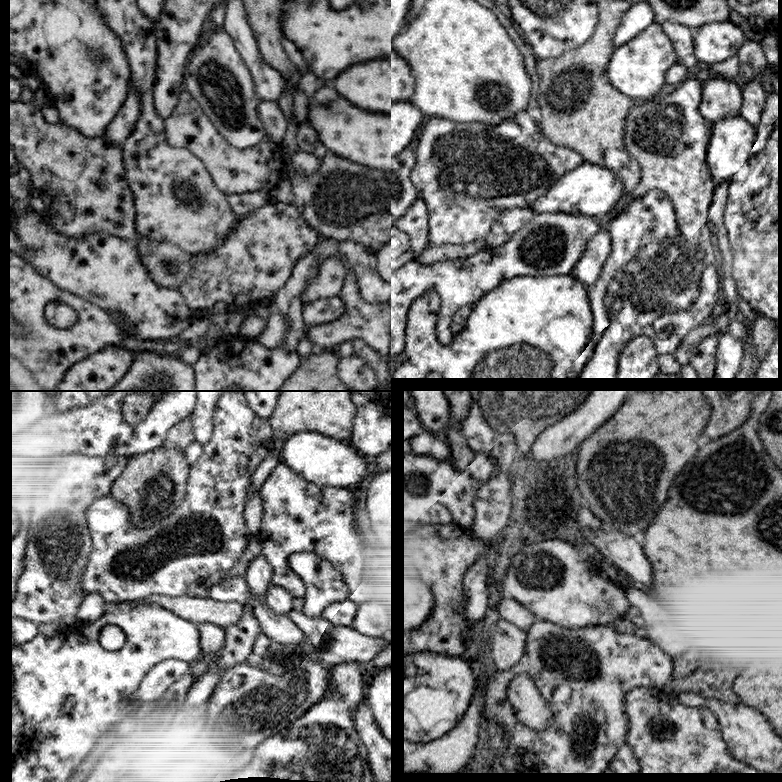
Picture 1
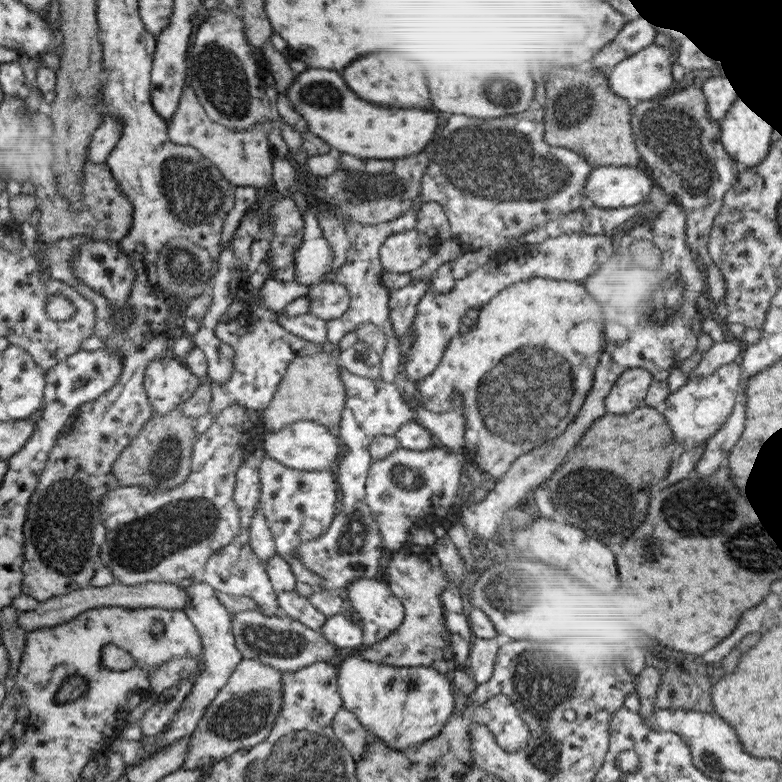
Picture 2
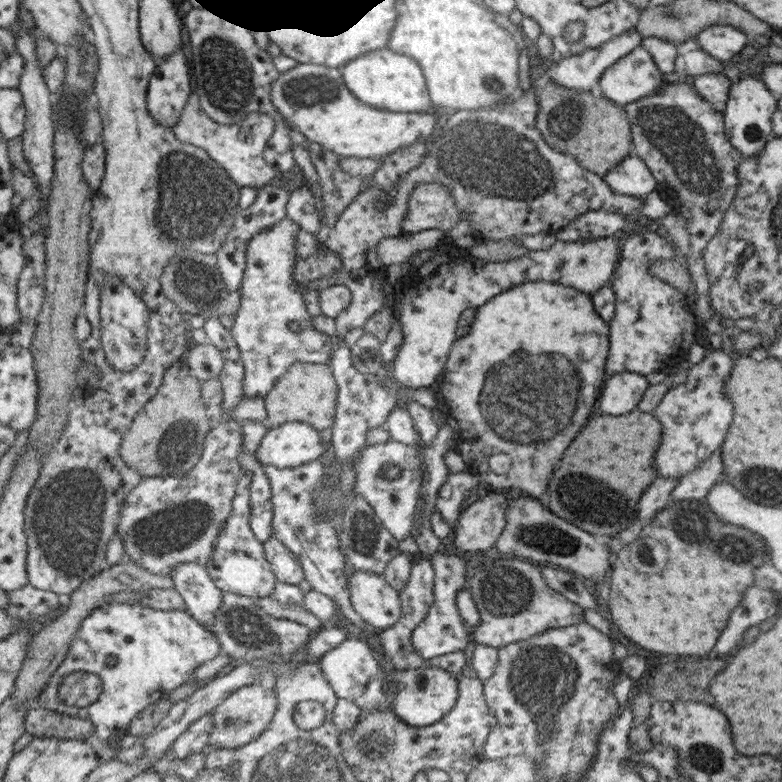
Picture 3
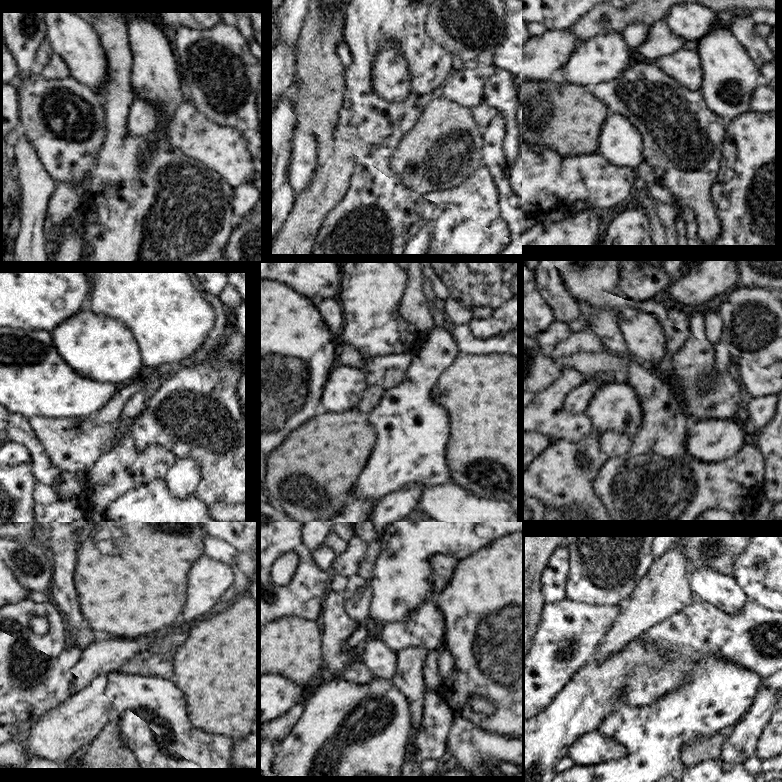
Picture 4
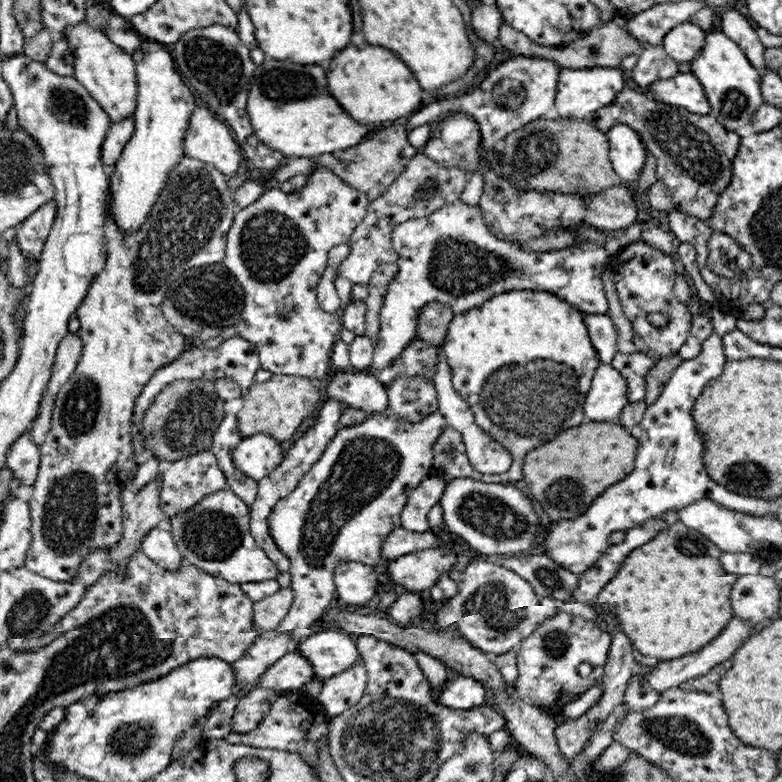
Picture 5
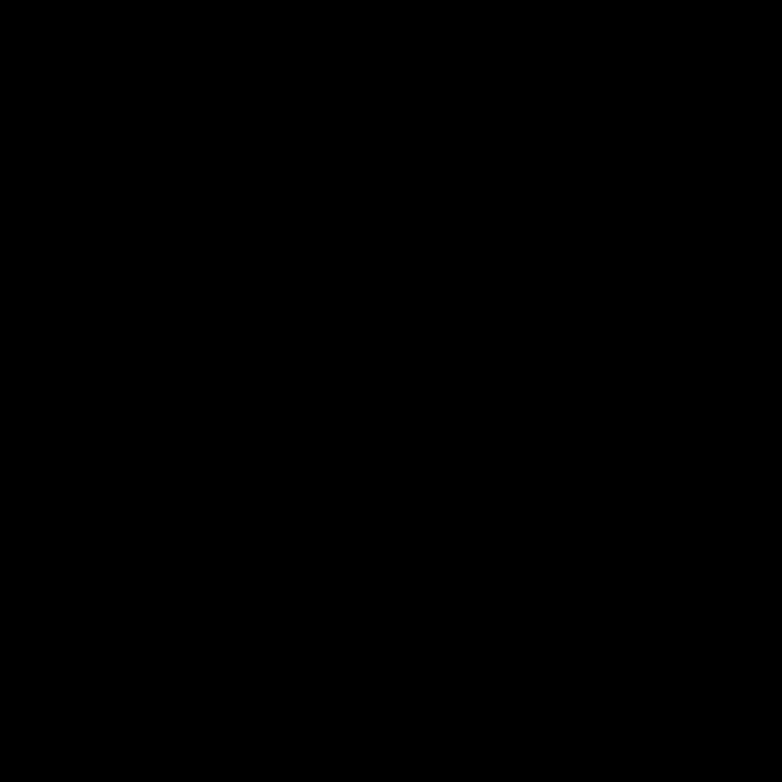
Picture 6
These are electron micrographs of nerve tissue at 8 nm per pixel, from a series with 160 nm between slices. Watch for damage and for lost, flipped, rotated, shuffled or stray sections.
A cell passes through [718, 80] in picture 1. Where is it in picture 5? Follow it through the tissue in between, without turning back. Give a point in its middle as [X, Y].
[684, 91]

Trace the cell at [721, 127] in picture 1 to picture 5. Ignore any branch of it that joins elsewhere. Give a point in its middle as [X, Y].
[733, 86]

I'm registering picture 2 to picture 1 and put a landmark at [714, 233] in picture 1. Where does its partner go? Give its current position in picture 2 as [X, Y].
[709, 257]

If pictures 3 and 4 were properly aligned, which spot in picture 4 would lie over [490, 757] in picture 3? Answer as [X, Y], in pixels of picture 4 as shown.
[764, 502]

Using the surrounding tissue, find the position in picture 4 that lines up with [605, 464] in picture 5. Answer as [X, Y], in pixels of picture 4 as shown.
[337, 458]

